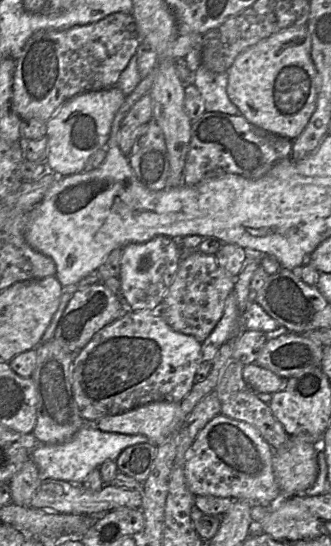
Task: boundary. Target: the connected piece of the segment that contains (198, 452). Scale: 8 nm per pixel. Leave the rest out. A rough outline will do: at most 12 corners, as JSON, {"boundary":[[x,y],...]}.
{"boundary":[[220,413],[184,464],[194,496],[282,498],[255,427]]}

